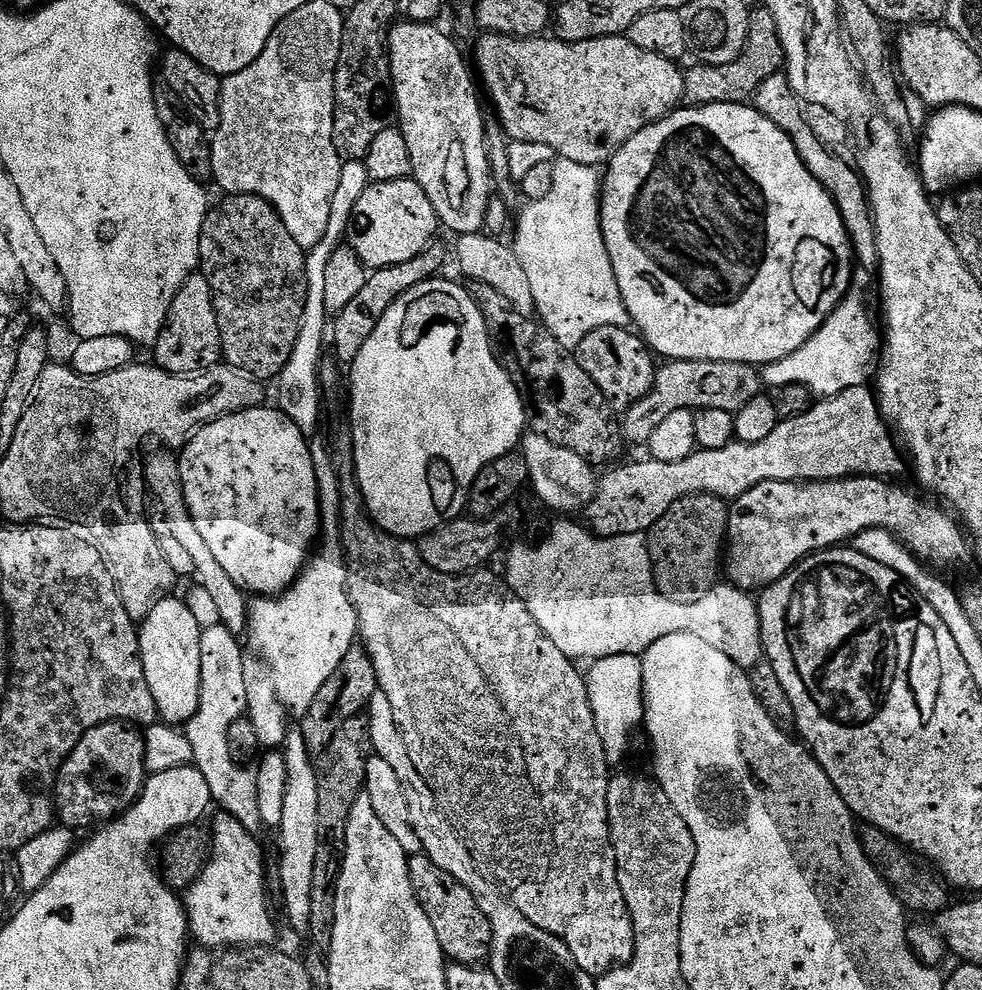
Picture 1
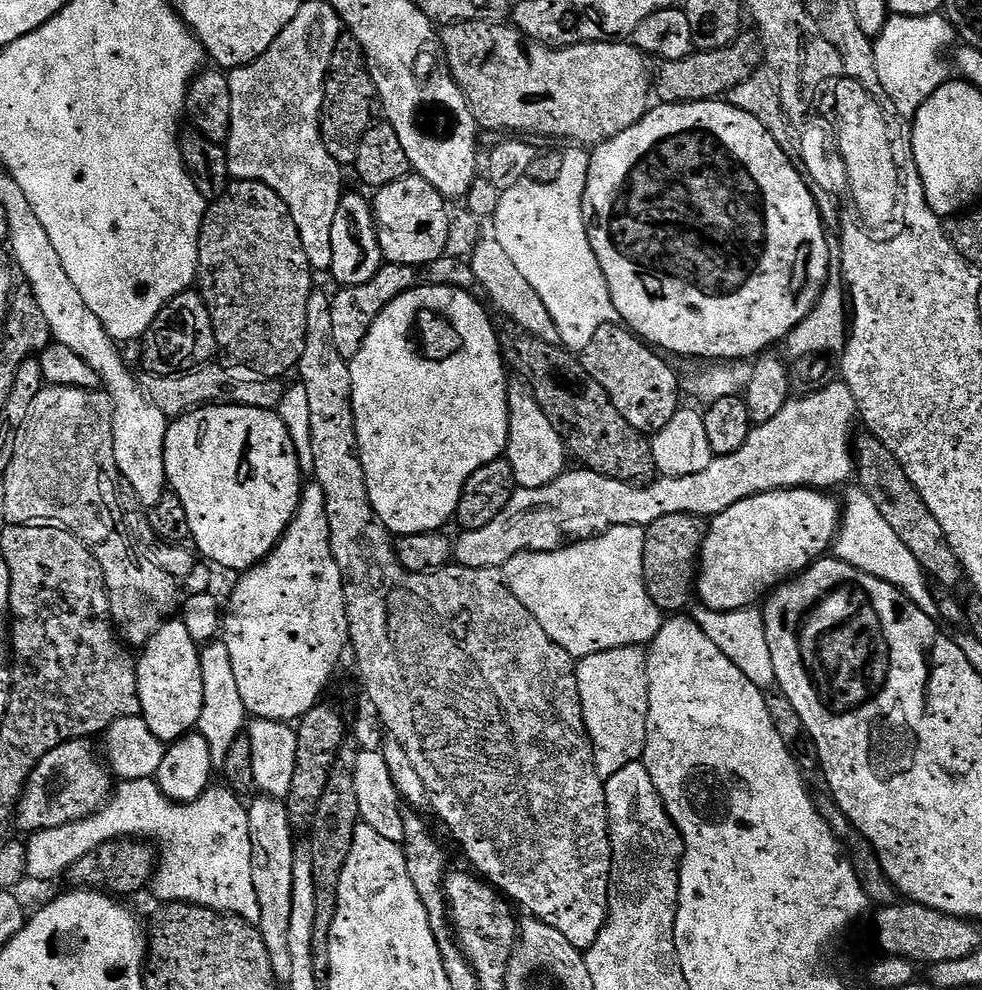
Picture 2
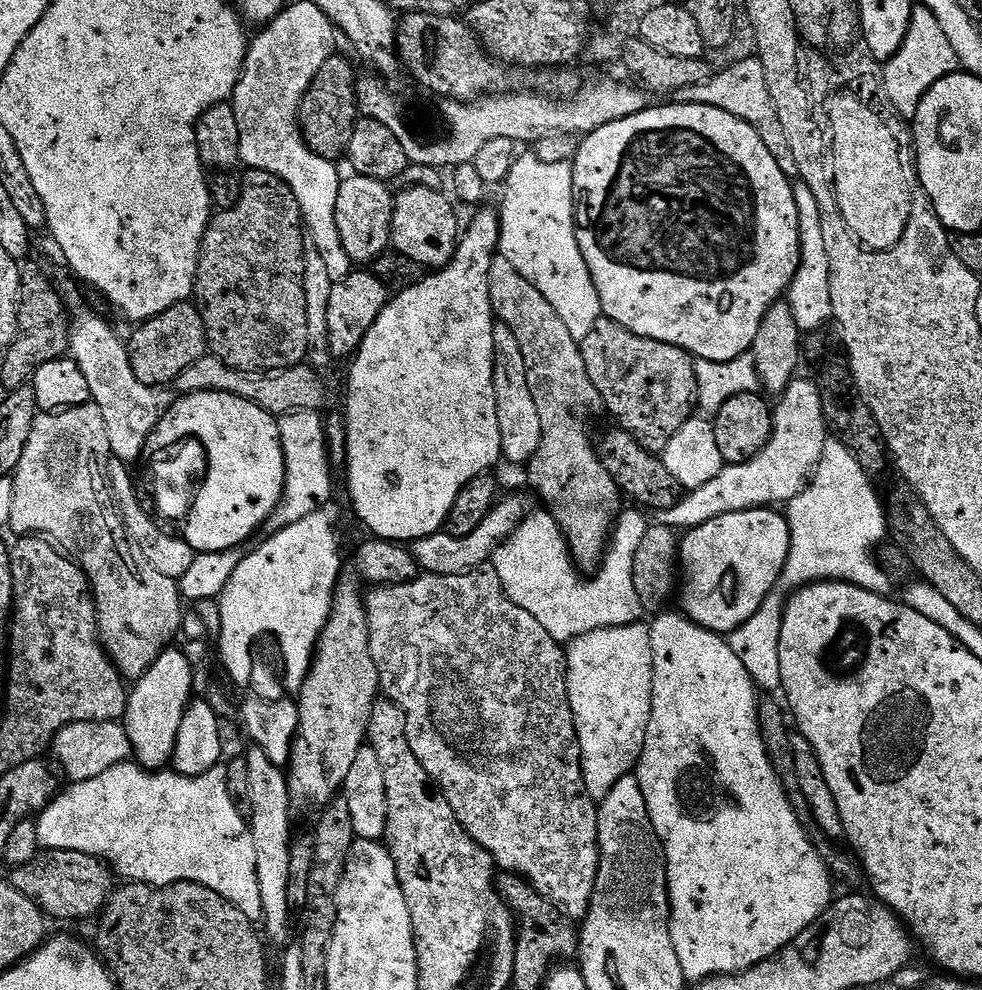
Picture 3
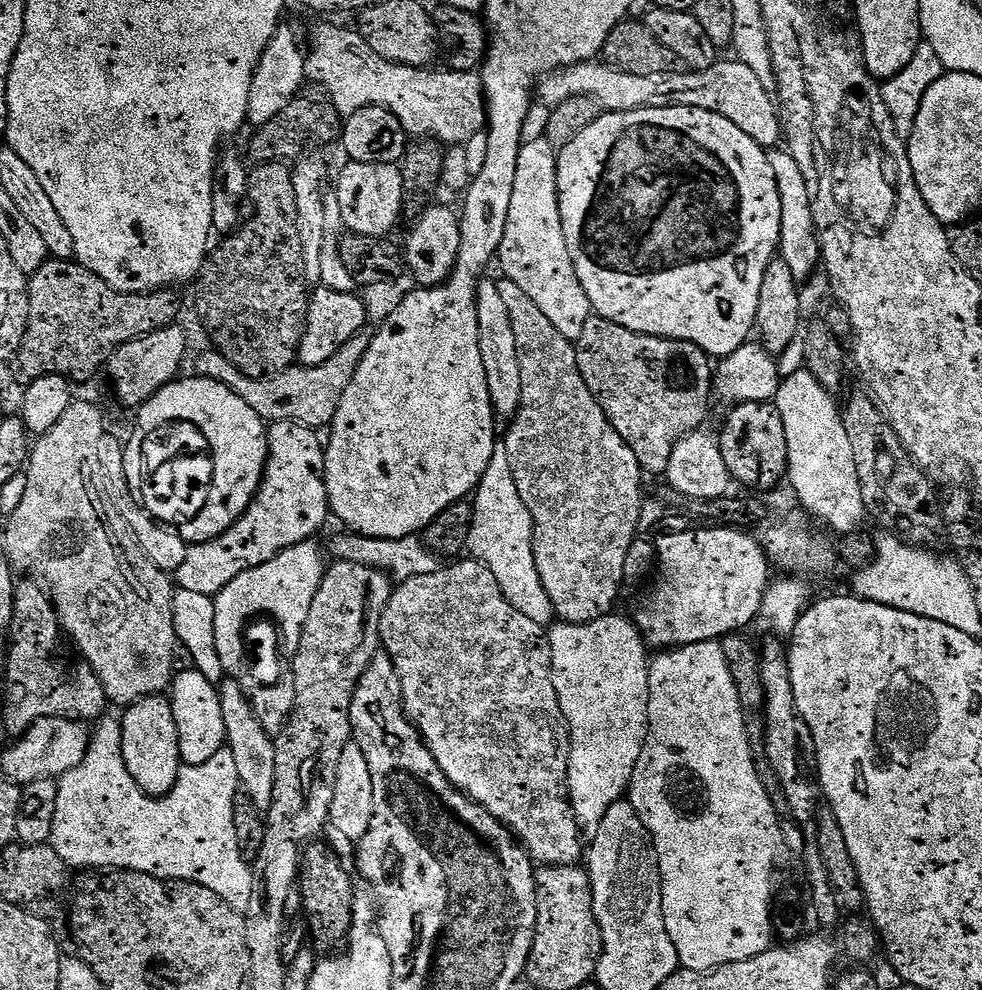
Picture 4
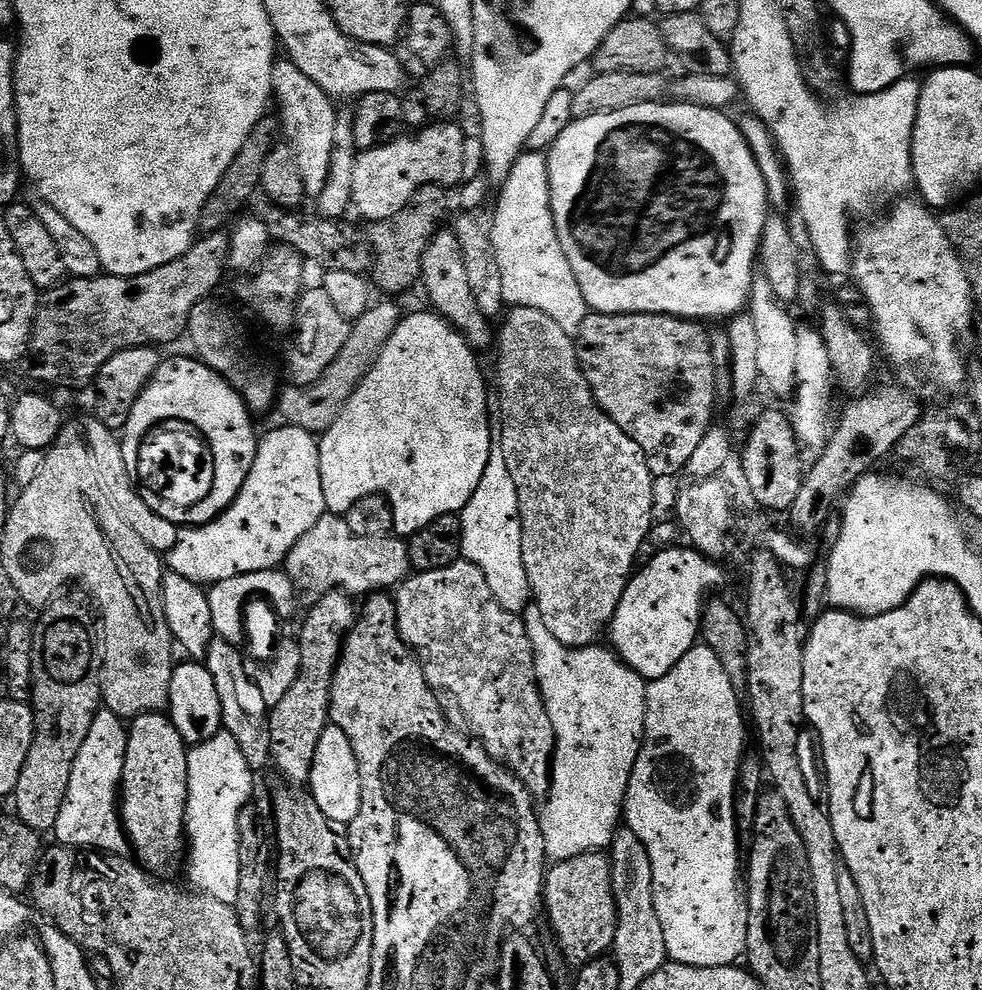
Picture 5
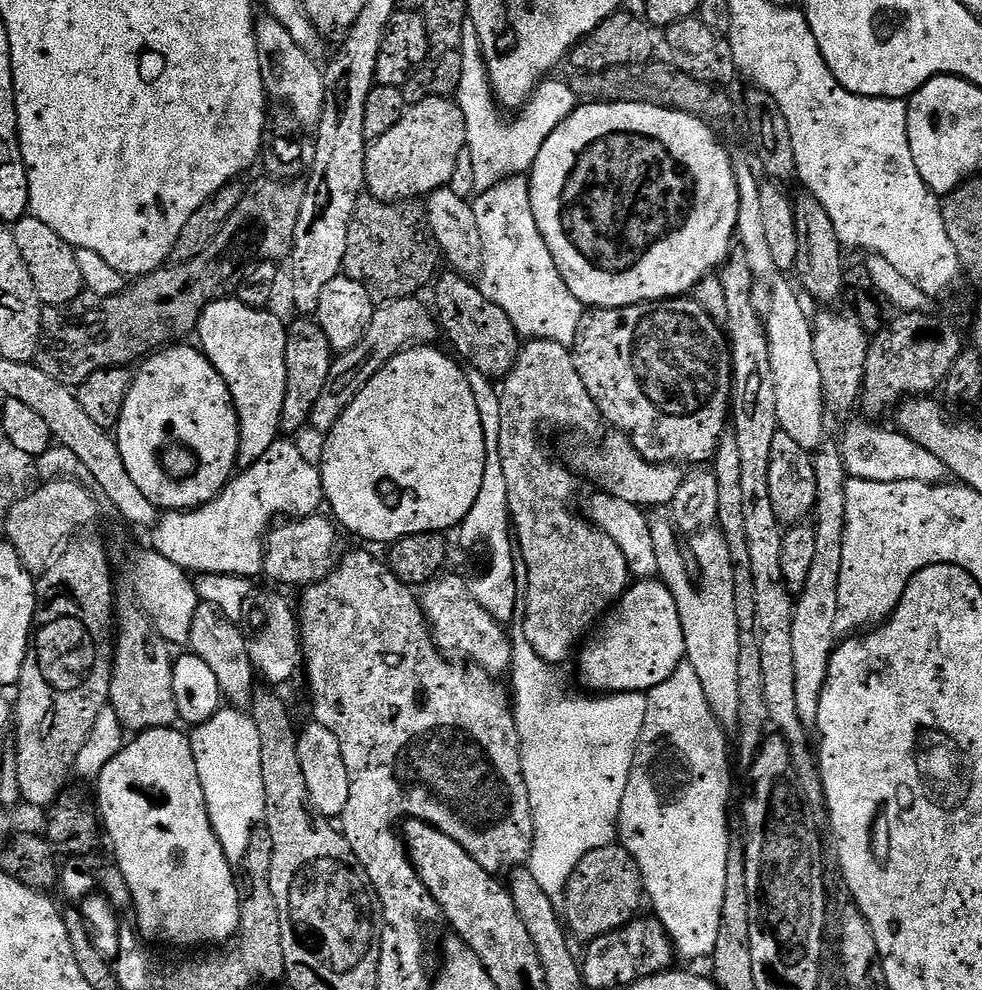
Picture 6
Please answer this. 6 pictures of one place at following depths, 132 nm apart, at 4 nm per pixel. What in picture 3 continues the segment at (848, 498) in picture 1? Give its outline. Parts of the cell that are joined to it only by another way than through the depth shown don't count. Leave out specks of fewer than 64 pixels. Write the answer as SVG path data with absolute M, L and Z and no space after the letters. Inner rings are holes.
M772 506L722 514L722 518L687 529L680 541L683 615L698 626L721 634L742 626L754 618L766 594L775 589L789 550L788 517Z

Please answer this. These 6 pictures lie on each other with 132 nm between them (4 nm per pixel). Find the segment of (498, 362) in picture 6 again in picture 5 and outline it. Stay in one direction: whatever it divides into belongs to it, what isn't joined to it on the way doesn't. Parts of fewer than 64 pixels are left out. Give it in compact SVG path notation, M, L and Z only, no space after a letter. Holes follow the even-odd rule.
M441 230L426 246L426 254L422 254L422 270L420 280L424 284L424 292L428 295L431 311L457 328L464 340L474 350L493 347L493 321L482 310L478 310L478 302L474 302L474 293L470 291L470 281L466 275L466 262L462 258L462 246L458 246L455 231Z

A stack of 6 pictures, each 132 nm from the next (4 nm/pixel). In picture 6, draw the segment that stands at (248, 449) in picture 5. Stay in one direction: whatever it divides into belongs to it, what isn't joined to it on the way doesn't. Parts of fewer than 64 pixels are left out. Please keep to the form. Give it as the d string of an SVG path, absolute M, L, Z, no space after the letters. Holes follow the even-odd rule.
M180 342L175 346L165 346L151 353L135 369L132 385L122 406L120 421L114 429L122 462L126 462L126 474L134 478L138 490L142 490L142 494L146 494L146 498L158 510L187 510L209 504L228 485L238 468L240 427L236 407L232 404L232 395L203 351L196 346L187 348L186 345L187 343ZM162 447L183 450L191 457L192 461L185 476L176 476L160 463L158 454Z

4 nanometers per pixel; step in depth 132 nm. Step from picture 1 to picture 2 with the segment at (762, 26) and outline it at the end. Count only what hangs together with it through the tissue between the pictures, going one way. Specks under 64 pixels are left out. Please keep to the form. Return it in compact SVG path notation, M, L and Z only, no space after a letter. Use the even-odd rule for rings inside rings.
M745 31L730 46L722 50L710 50L702 52L693 51L692 55L681 60L665 60L659 65L660 69L654 72L654 96L662 104L693 104L703 100L719 100L727 97L729 92L734 90L734 86L742 86L756 72L762 68L762 45L759 35L755 31Z

